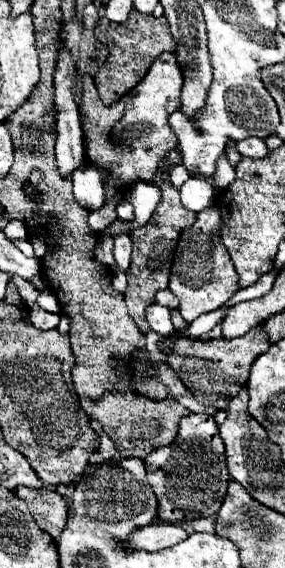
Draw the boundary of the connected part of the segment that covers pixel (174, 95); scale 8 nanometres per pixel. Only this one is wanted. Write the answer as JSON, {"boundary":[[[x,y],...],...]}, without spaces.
{"boundary":[[[162,52],[152,64],[146,78],[134,90],[122,96],[118,104],[112,106],[104,106],[98,100],[92,76],[84,74],[82,84],[84,90],[80,108],[82,112],[86,112],[86,116],[82,118],[86,142],[90,144],[90,150],[94,148],[94,142],[104,142],[106,146],[112,144],[114,148],[114,174],[108,174],[102,168],[98,168],[104,182],[106,184],[112,184],[114,180],[122,180],[124,184],[134,184],[140,180],[150,182],[158,168],[158,162],[168,154],[168,150],[176,148],[178,144],[176,134],[170,130],[168,124],[168,116],[180,108],[180,90],[184,84],[182,68],[176,60],[176,54]]]}

